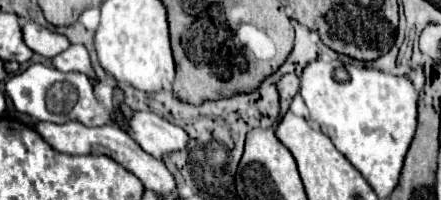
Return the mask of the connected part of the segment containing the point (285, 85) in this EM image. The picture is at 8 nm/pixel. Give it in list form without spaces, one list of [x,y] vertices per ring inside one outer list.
[[[295,74],[281,76],[277,82],[277,90],[279,90],[279,96],[291,96],[293,98],[299,90],[299,78]]]

